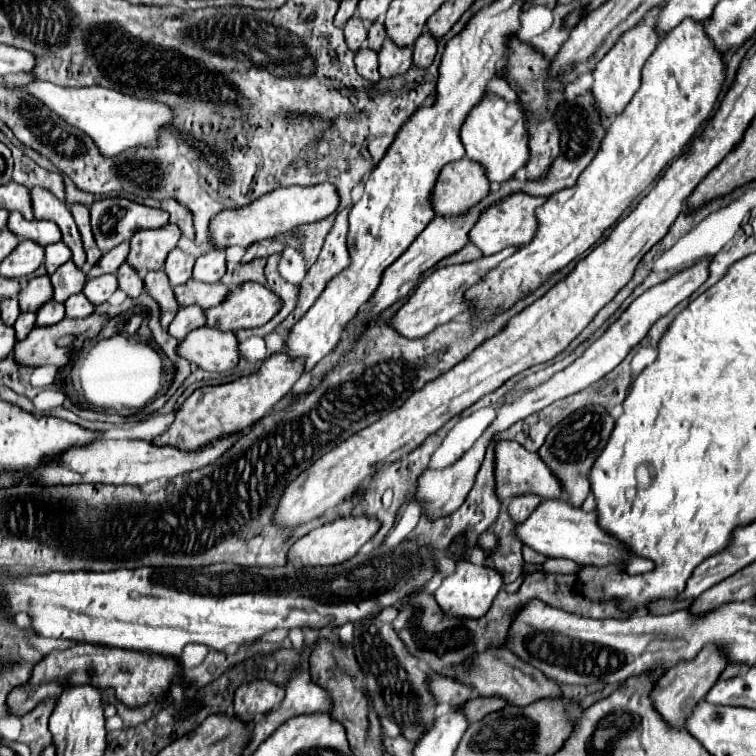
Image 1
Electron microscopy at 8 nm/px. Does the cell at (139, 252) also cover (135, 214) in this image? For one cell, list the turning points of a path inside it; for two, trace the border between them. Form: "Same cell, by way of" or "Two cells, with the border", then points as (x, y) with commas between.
Two cells, with the border (129, 242), (129, 240), (132, 238), (132, 235), (134, 235), (136, 231), (141, 231), (144, 229), (159, 229), (160, 227), (165, 227), (169, 223)

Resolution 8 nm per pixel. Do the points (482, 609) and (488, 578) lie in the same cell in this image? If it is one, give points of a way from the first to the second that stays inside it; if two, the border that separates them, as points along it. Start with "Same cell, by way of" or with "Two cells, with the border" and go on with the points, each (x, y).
Same cell, by way of (478, 593)

